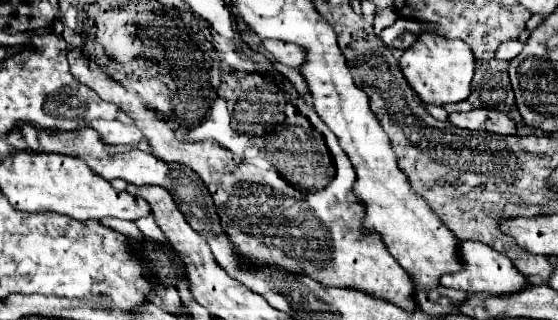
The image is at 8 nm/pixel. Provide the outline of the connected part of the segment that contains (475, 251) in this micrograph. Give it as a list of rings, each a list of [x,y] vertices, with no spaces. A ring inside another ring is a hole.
[[[461,241],[459,253],[463,257],[463,269],[459,273],[451,273],[451,275],[443,275],[441,277],[441,285],[443,287],[453,287],[453,289],[461,289],[469,295],[509,295],[515,291],[521,291],[525,287],[529,287],[529,279],[523,273],[517,273],[517,267],[513,265],[513,261],[509,261],[509,257],[497,253],[495,249],[491,249],[485,243],[477,243],[477,241]]]

